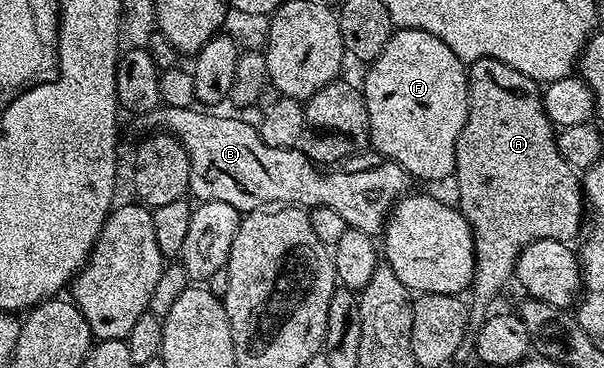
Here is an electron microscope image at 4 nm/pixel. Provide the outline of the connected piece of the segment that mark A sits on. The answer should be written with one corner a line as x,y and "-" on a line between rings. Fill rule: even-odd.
491,57
476,59
474,62
471,62
467,68
467,81
469,83
468,119
465,120
465,125
461,128
460,135
457,137
453,174
457,177
459,189
459,199
456,202
457,208
468,219
470,229
474,235
474,280
471,282
468,295
468,313
469,315
482,315
487,319
492,315
490,300
505,287
506,280
511,280
514,277
514,263
517,261
518,256
522,254
526,245
536,243
540,239
552,239
553,241
570,243
573,242
572,239
574,236
577,238
583,232
584,194
582,192
582,183
579,174
566,162
564,155
560,155
555,126
551,125
548,115
542,106
542,89
539,82
534,81
520,71
516,71
516,67
512,67
500,59
492,59

